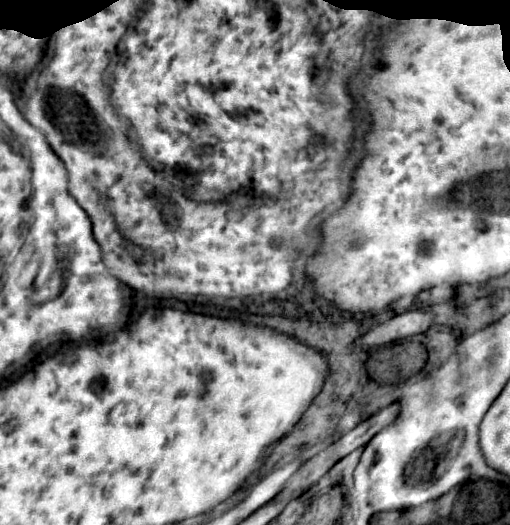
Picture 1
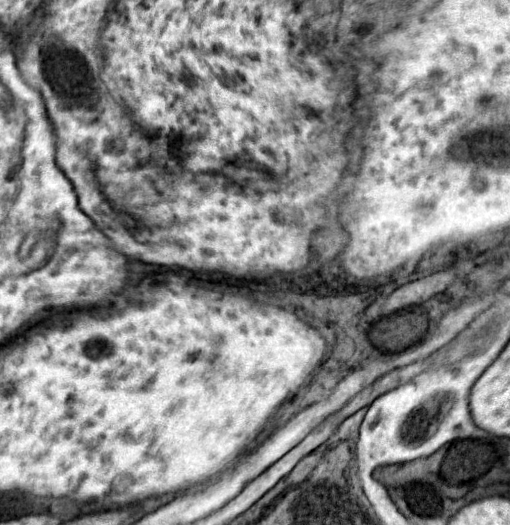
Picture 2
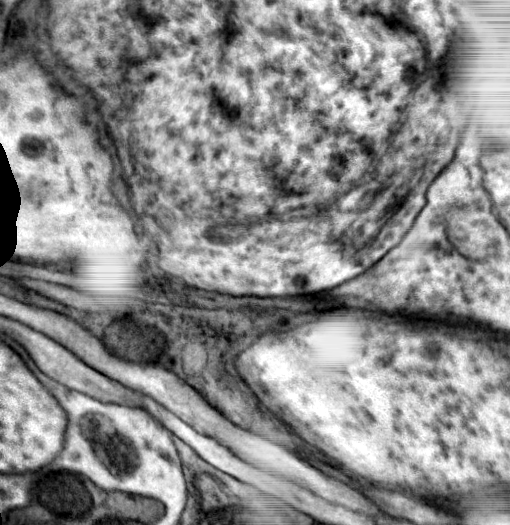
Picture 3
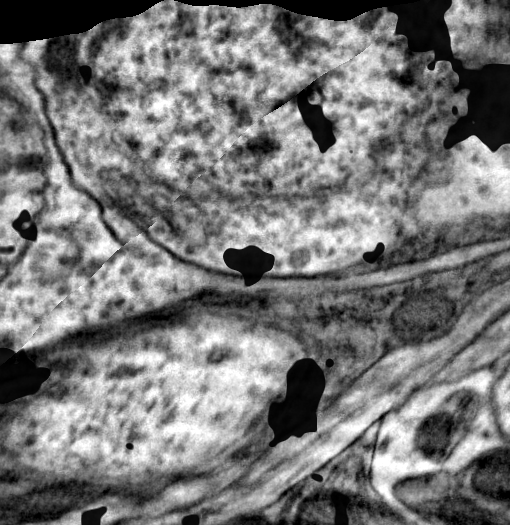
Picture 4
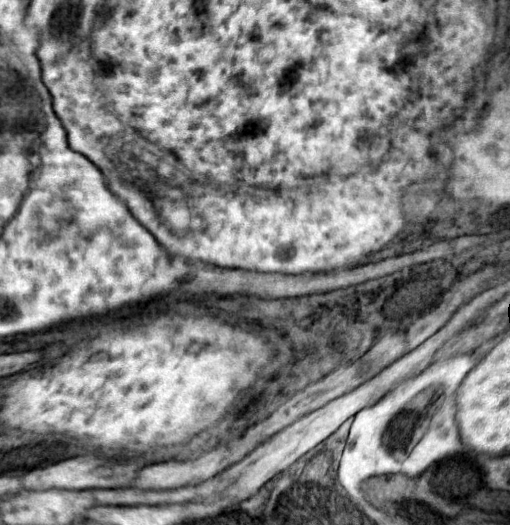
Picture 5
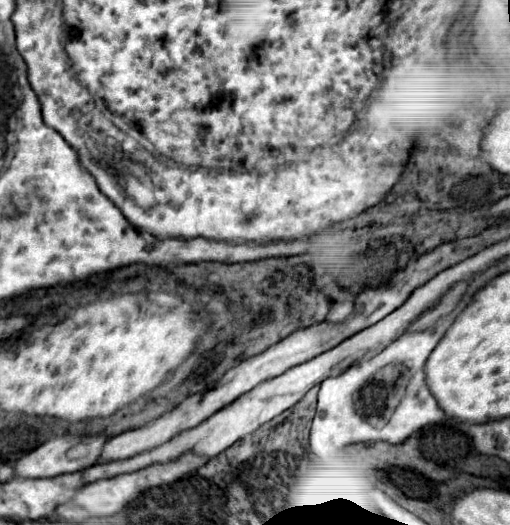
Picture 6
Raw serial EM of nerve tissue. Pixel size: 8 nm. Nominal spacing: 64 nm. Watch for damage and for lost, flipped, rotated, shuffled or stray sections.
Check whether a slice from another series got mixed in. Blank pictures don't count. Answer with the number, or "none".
none

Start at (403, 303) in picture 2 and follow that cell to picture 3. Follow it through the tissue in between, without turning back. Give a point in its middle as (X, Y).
(62, 295)

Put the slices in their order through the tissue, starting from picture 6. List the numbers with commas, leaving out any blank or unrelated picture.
6, 5, 4, 3, 2, 1

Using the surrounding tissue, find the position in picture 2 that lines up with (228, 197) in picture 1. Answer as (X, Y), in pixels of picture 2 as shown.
(224, 168)

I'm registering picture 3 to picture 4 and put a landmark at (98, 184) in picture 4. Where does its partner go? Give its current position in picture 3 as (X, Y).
(427, 171)

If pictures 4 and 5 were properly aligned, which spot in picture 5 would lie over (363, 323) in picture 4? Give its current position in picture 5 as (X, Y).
(353, 318)

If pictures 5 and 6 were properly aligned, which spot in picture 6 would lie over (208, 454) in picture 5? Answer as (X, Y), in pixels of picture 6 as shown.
(165, 420)

